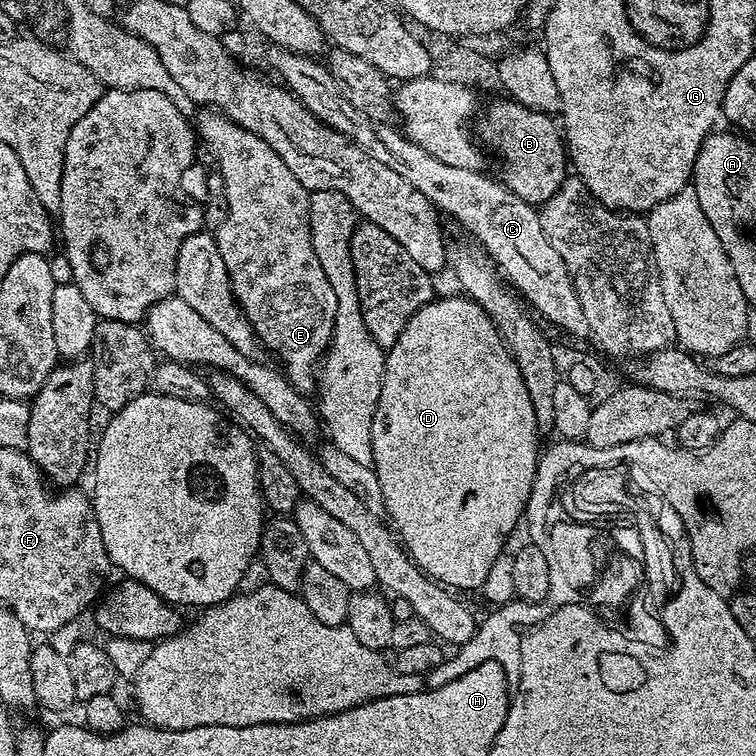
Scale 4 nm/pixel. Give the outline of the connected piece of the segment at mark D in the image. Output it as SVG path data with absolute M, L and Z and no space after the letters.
M467 295L444 296L434 298L426 306L422 306L406 322L402 334L398 334L398 342L387 349L384 357L384 381L382 394L378 398L378 406L372 423L372 463L378 474L378 483L382 486L384 511L396 536L413 563L433 578L437 583L449 589L474 588L480 590L486 582L486 574L494 560L505 551L504 543L508 535L520 524L525 515L525 508L530 498L531 484L534 482L538 453L541 451L541 433L536 427L534 418L534 402L530 402L530 394L526 390L526 382L522 382L522 374L498 334L494 322L486 309Z

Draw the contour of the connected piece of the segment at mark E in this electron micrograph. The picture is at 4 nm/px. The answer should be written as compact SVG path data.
M200 110L195 113L195 116L197 120L195 120L194 124L195 131L198 133L203 147L205 144L216 155L215 167L220 171L224 179L224 189L228 199L228 217L226 222L222 222L220 228L215 229L214 235L218 250L226 262L226 270L232 283L232 293L236 296L236 303L239 304L240 311L244 313L244 316L250 322L250 326L256 331L257 340L260 341L265 349L269 348L284 363L282 368L289 382L300 392L305 394L311 393L311 388L313 391L318 384L318 365L324 353L328 351L328 344L332 341L334 314L338 308L338 302L334 298L334 290L330 290L330 282L326 282L326 278L322 274L322 266L318 266L318 258L314 254L314 246L310 242L310 218L308 217L309 191L302 186L302 182L298 182L298 178L294 178L294 174L290 174L290 166L286 166L286 162L282 162L282 158L278 158L276 151L260 138L258 134L238 126L229 116L225 116L223 112Z

